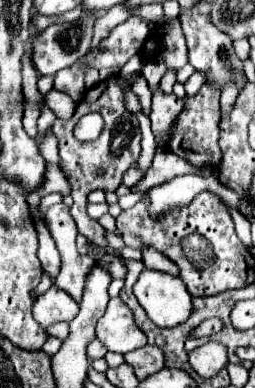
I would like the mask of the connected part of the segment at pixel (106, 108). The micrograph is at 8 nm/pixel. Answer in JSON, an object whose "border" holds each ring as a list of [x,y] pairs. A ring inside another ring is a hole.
{"border":[[[109,77],[105,81],[99,81],[93,89],[89,89],[85,93],[85,97],[81,99],[73,119],[69,121],[61,121],[57,119],[53,123],[53,133],[57,135],[59,139],[59,157],[61,157],[61,169],[71,185],[71,197],[73,197],[73,207],[71,207],[71,217],[79,229],[81,235],[85,235],[93,245],[97,247],[103,247],[109,255],[115,255],[115,257],[121,257],[115,249],[109,247],[109,243],[105,241],[105,229],[87,215],[87,195],[91,191],[96,189],[106,189],[109,191],[116,191],[117,187],[121,185],[121,179],[123,179],[123,173],[137,163],[139,159],[139,153],[141,153],[141,133],[139,133],[139,123],[137,119],[125,109],[125,101],[123,101],[123,91],[121,91],[121,77]],[[91,111],[97,111],[101,113],[105,125],[103,125],[103,131],[99,135],[99,139],[95,141],[79,141],[75,139],[73,135],[73,127],[77,125],[77,121],[91,113]],[[95,169],[105,169],[105,175],[103,177],[97,177],[95,175]]]}

